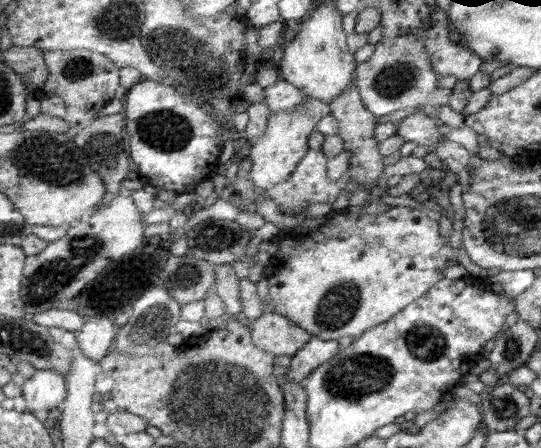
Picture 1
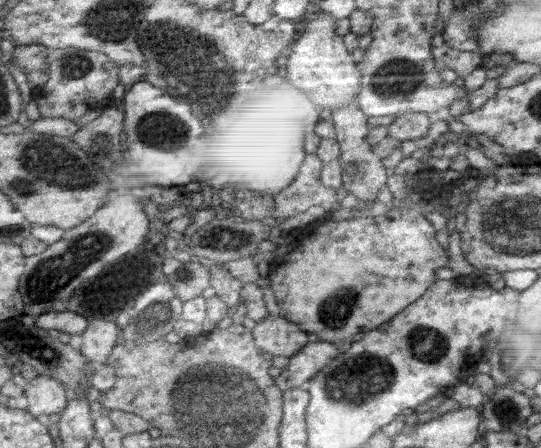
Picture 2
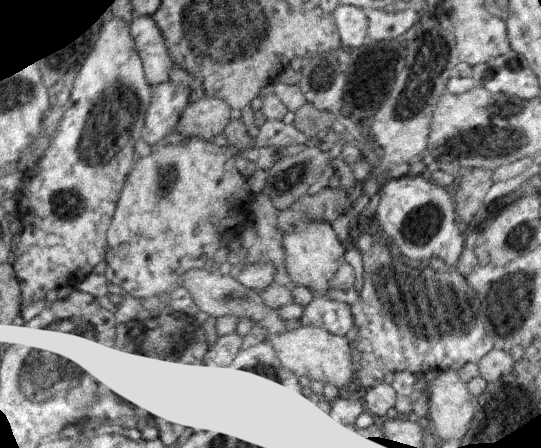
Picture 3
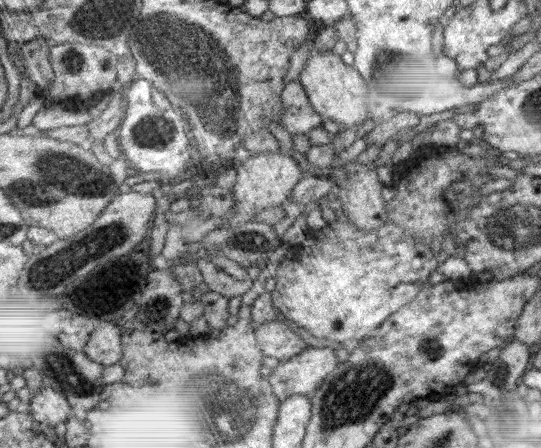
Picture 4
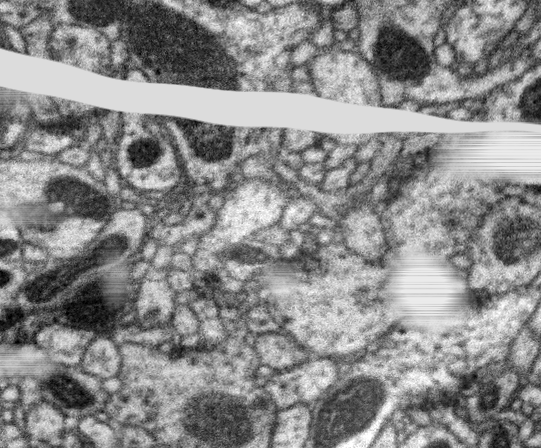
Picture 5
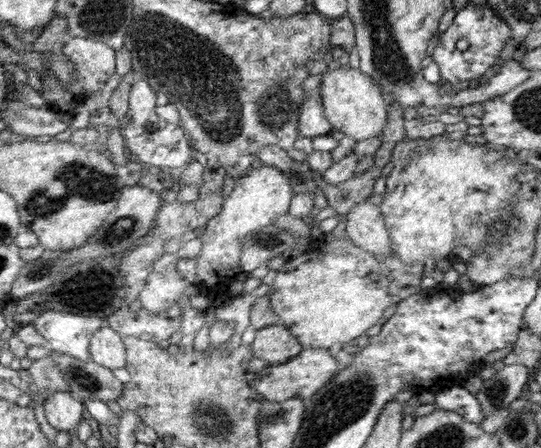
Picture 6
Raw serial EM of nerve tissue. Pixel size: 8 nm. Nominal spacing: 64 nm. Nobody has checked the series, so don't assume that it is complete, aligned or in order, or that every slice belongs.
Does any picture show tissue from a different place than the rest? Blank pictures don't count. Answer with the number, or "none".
none

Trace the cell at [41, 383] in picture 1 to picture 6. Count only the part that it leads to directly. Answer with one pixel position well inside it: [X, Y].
[63, 411]

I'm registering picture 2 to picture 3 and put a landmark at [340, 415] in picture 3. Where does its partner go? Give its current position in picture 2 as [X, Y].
[338, 6]

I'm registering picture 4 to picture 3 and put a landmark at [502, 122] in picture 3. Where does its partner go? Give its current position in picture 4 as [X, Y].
[37, 179]

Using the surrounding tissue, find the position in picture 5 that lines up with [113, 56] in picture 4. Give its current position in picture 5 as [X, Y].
[109, 45]

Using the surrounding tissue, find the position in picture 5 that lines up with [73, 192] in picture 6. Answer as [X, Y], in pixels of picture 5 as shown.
[71, 210]

